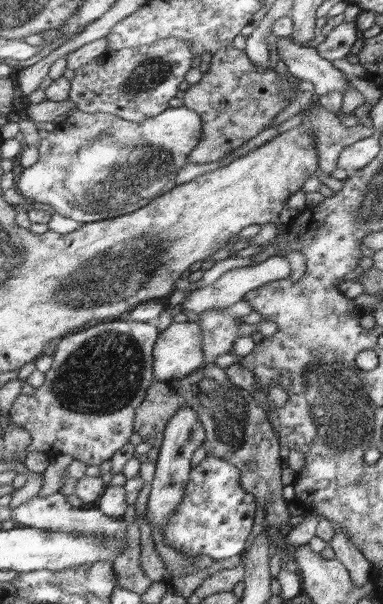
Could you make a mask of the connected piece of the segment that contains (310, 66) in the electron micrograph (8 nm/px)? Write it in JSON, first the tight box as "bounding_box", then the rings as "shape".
{"bounding_box":[277,37,350,97],"shape":[[[279,37],[277,52],[281,62],[287,65],[287,71],[295,79],[311,82],[313,93],[319,97],[332,91],[338,91],[345,96],[350,78],[346,78],[345,72],[337,70],[331,61],[322,58],[316,48],[305,48],[293,40]]]}

